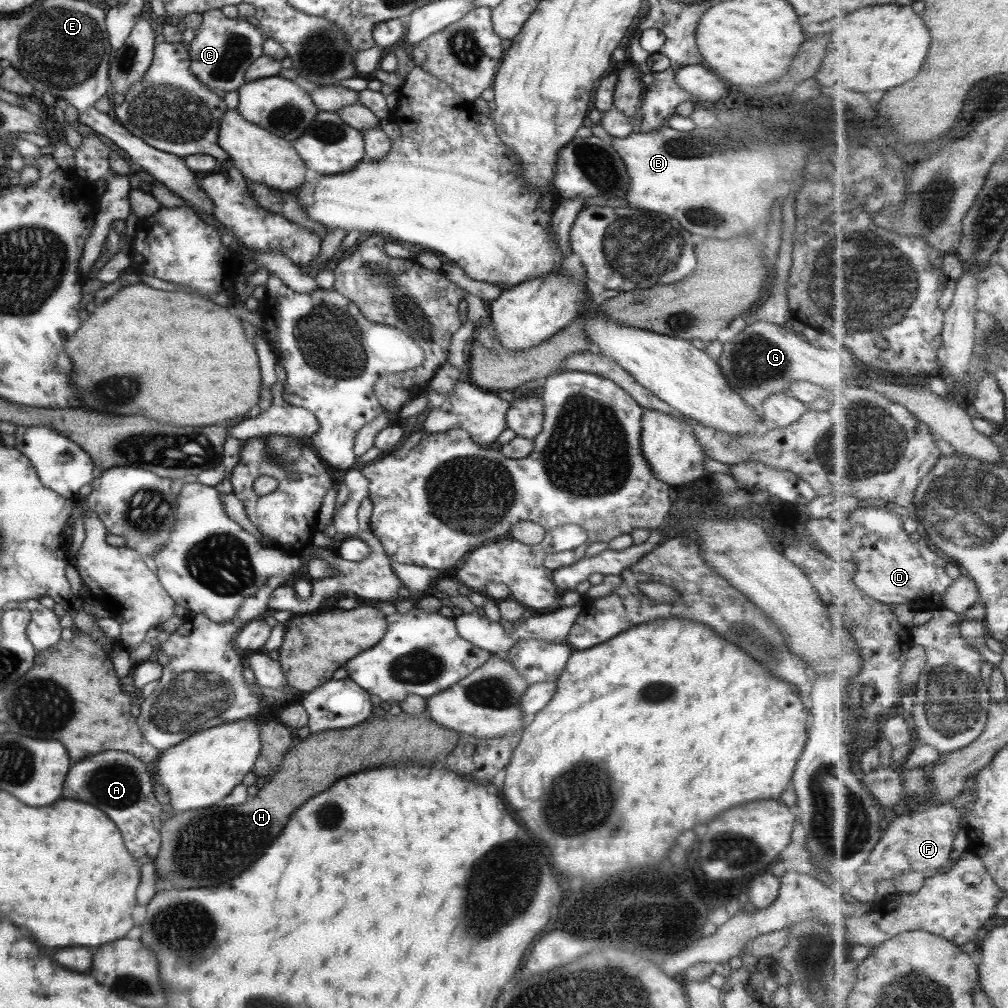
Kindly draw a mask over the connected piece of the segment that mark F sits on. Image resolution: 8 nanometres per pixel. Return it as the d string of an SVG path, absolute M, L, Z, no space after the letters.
M950 803L933 805L907 815L895 817L884 832L880 843L872 850L868 862L860 868L860 879L849 889L861 904L870 904L875 898L875 888L880 880L893 880L904 872L924 872L927 878L950 864L954 842L960 830L967 829L967 822L961 823L961 814L966 818L968 807L955 808Z

